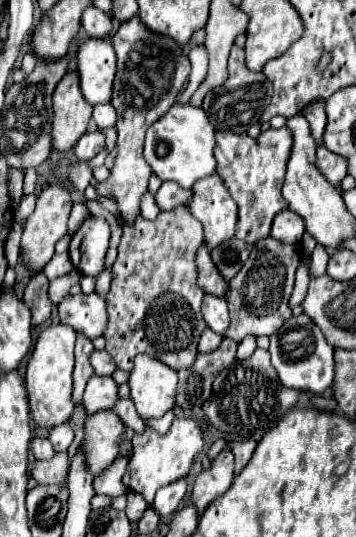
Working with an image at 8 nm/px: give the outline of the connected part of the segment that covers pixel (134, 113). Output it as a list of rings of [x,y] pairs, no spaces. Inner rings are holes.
[[[132,17],[132,21],[124,21],[116,33],[116,57],[118,57],[118,73],[114,79],[114,95],[112,107],[118,113],[118,153],[114,161],[114,169],[110,171],[110,179],[98,183],[100,195],[112,195],[118,203],[118,221],[134,221],[140,211],[140,199],[148,189],[148,179],[152,169],[142,157],[144,133],[146,129],[158,121],[174,103],[178,93],[182,91],[188,75],[190,75],[190,61],[188,55],[182,51],[172,37],[160,37],[150,29],[144,29],[140,17]],[[128,83],[138,93],[134,103],[128,107]]]

